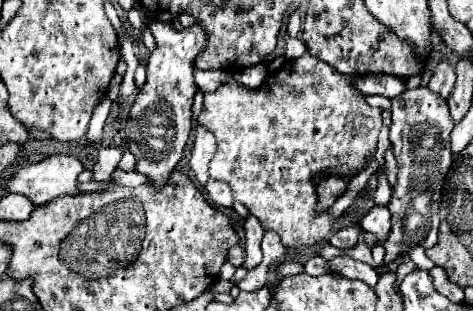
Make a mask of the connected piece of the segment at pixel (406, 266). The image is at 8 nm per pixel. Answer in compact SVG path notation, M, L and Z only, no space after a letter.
M404 253L402 261L396 271L397 281L395 283L395 288L397 289L397 291L399 291L399 286L401 284L401 281L403 281L406 274L414 271L415 269L416 269L416 265L410 259L408 253Z

